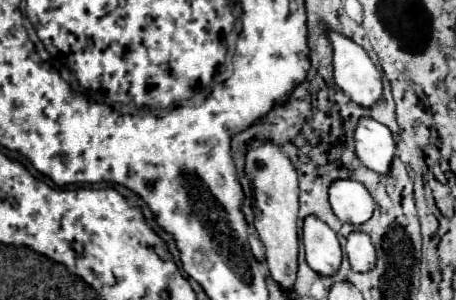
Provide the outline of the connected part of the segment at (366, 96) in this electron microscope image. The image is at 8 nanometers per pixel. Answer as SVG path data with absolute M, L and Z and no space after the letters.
M327 31L327 37L333 47L335 83L355 103L363 107L375 105L381 97L381 73L367 51L337 31Z

